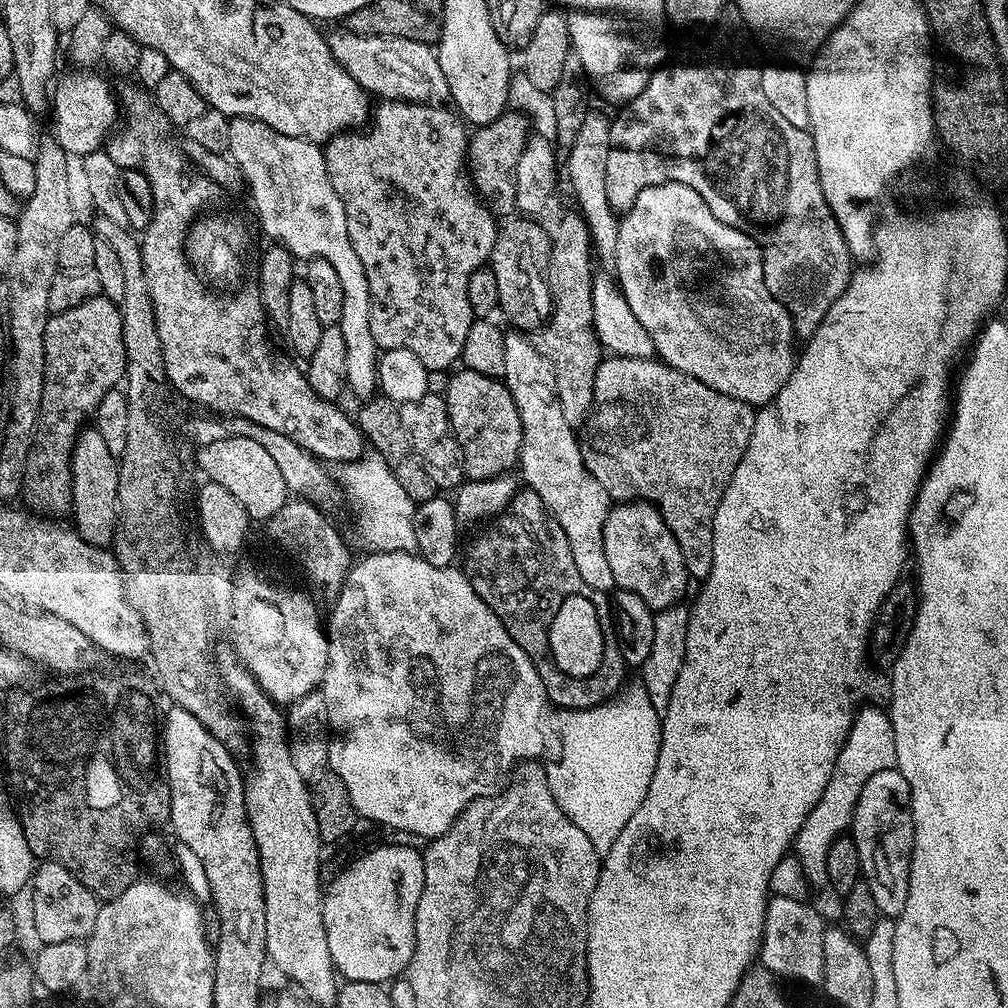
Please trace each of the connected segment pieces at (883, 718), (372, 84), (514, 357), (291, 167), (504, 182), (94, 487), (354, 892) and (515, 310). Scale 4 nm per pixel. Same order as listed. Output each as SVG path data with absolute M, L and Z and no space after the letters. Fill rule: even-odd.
M864 706L857 712L848 730L848 736L837 754L826 788L822 790L822 796L818 798L818 802L796 834L794 857L809 885L827 885L826 854L830 854L830 846L836 841L836 837L849 831L858 794L862 794L862 786L866 786L868 779L873 774L878 774L878 770L896 767L892 719L883 707L872 707L874 706Z
M339 30L327 37L328 49L334 58L362 86L380 100L409 100L415 104L440 104L449 99L446 74L442 74L440 56L430 44L410 38L367 36Z
M512 330L505 335L506 370L503 374L504 385L514 398L514 406L518 406L518 418L522 418L522 446L518 472L527 487L546 506L546 510L562 526L562 534L566 534L566 542L570 542L570 554L574 554L574 566L578 566L578 574L594 590L605 594L616 588L613 571L606 562L603 550L603 526L610 509L608 491L586 470L580 453L580 440L574 433L574 426L566 422L566 414L562 414L560 399L556 393L556 376L552 367L535 343L528 340L527 335Z
M234 116L230 119L230 146L227 155L240 167L243 183L248 184L248 192L252 195L252 204L256 207L256 216L260 219L260 228L269 237L269 241L282 244L287 252L297 261L325 260L334 266L338 274L338 282L342 286L342 318L339 326L342 339L346 342L346 388L349 393L367 398L377 391L376 362L378 349L374 336L370 334L370 286L366 286L366 270L362 270L362 262L358 254L354 254L354 246L350 242L350 234L346 230L346 210L334 194L334 186L330 186L330 176L326 174L324 149L319 144L311 144L309 140L290 138L286 134L278 134L278 130L270 130L266 122L258 122L250 118Z
M506 110L494 122L481 124L468 137L466 163L481 200L500 218L508 218L516 212L516 175L518 161L530 135L530 121L520 111Z
M88 426L81 431L80 435L76 438L76 445L72 447L72 510L70 513L71 519L76 519L74 523L74 529L77 535L81 536L86 542L90 542L94 546L99 548L108 548L112 543L112 535L116 532L116 503L118 502L118 470L120 465L118 463L118 457L114 454L110 454L109 448L106 447L106 441L102 438L102 434L98 434L98 430L95 426Z
M384 844L360 856L345 872L340 872L323 893L326 942L337 973L345 981L361 980L384 984L391 982L407 969L414 954L416 937L416 907L424 885L424 869L419 851L404 844Z
M508 218L499 225L496 241L492 247L490 267L494 278L498 281L499 311L504 312L505 318L512 323L513 329L539 330L544 327L548 319L546 310L552 310L552 294L536 292L536 280L534 280L534 270L530 266L530 260L532 260L532 252L544 256L551 249L552 237L549 229L547 227L544 229L535 219Z

